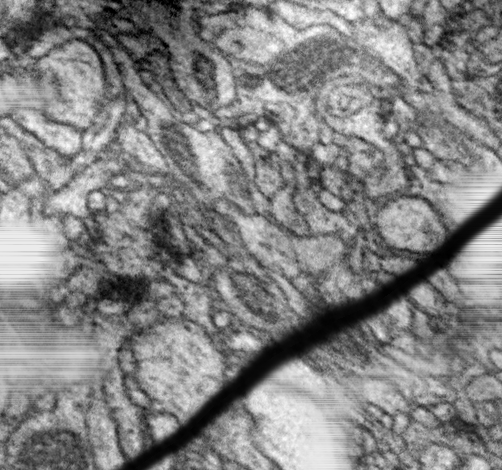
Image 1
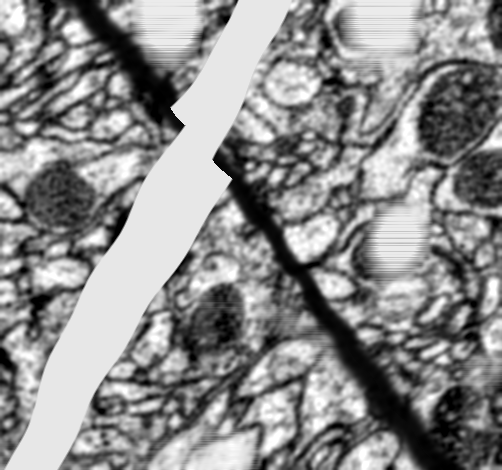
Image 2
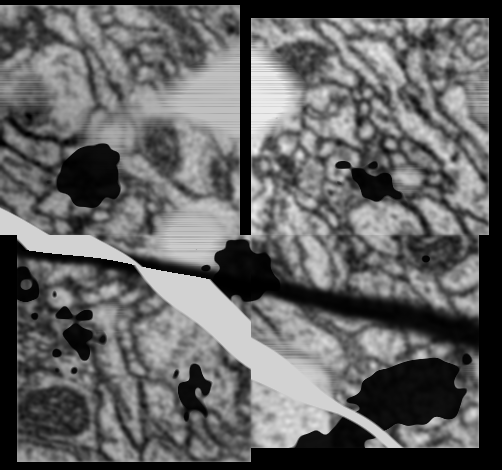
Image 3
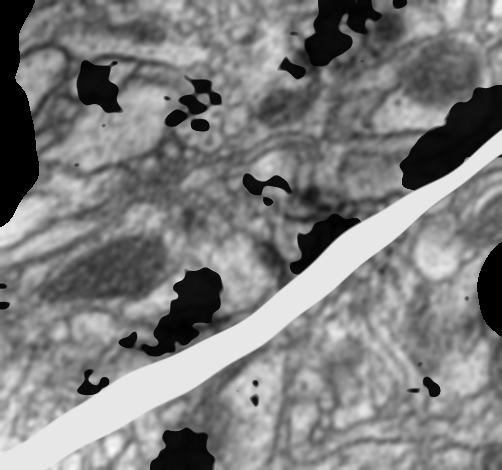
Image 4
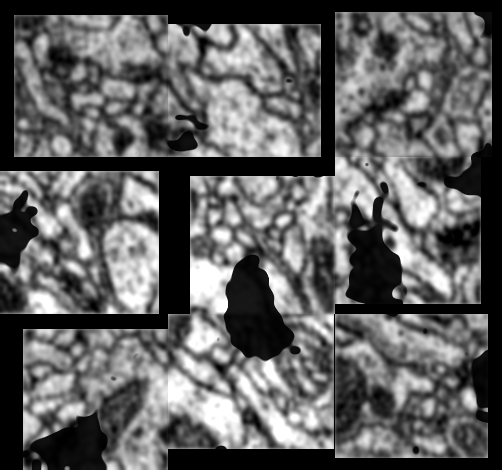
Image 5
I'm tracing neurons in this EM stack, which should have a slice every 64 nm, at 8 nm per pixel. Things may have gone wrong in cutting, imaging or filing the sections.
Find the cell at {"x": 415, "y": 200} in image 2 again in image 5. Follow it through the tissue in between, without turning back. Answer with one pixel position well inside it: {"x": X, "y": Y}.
{"x": 468, "y": 134}

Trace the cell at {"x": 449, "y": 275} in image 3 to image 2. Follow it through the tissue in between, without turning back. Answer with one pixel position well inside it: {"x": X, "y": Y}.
{"x": 65, "y": 273}

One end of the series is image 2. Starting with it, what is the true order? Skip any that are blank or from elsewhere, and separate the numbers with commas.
2, 4, 5, 3, 1

